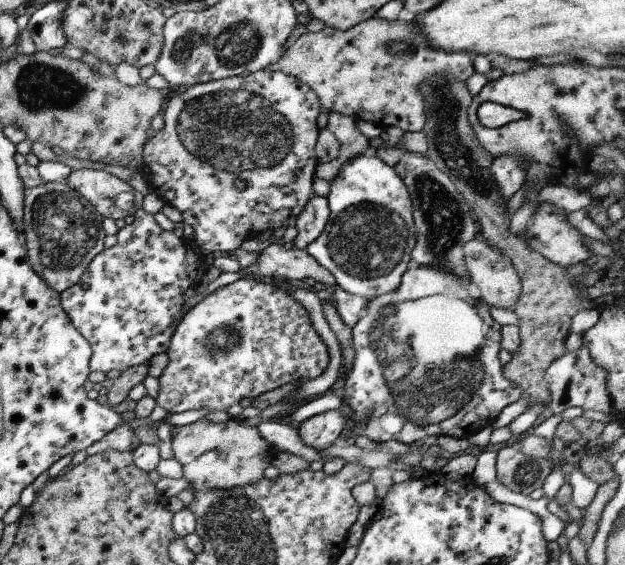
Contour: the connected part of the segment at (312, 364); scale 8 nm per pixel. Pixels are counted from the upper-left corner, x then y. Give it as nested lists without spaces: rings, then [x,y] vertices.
[[[244,277],[217,288],[192,306],[174,326],[165,354],[168,363],[157,378],[156,405],[168,414],[207,409],[222,410],[232,418],[240,412],[242,399],[252,400],[287,383],[300,385],[305,380],[316,379],[330,360],[328,348],[314,330],[309,314],[286,290]]]

